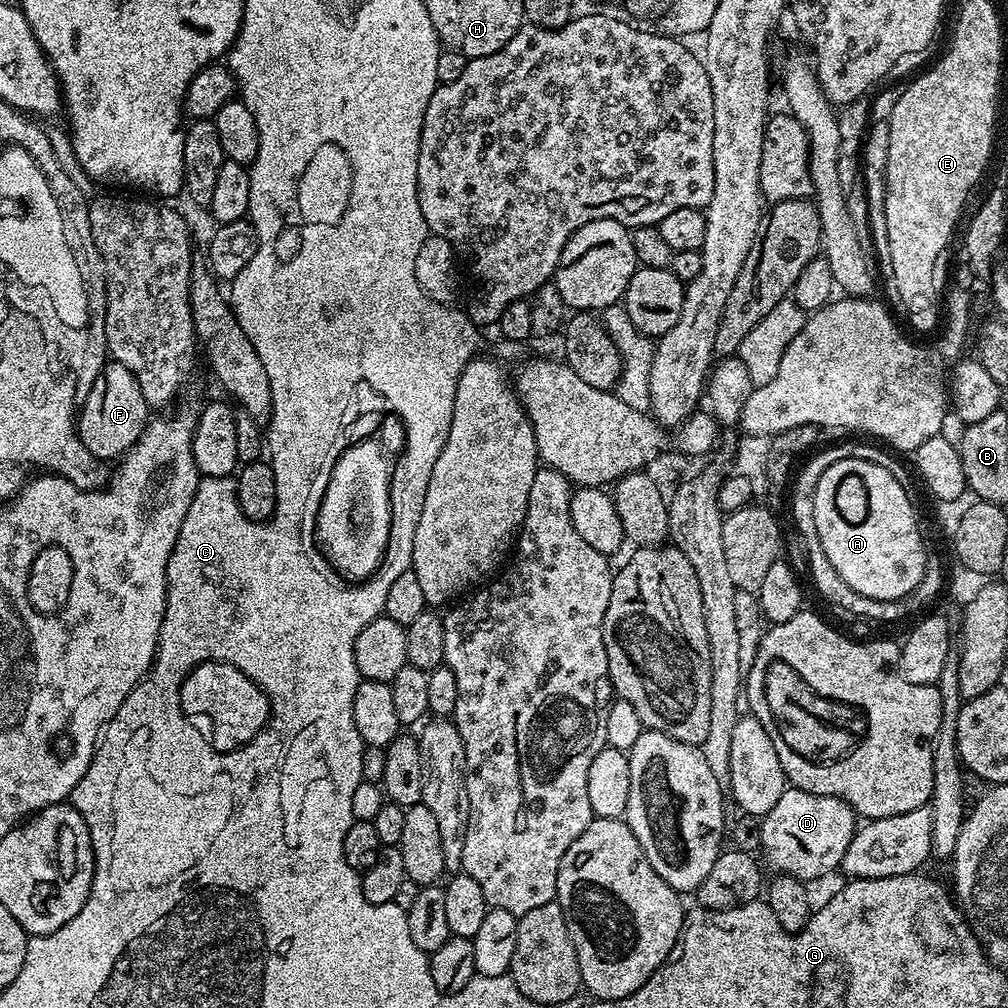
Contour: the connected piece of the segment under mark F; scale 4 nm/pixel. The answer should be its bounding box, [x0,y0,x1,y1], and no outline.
[78,362,150,461]

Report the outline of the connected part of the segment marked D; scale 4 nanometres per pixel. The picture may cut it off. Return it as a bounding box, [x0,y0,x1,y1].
[760,787,858,882]

